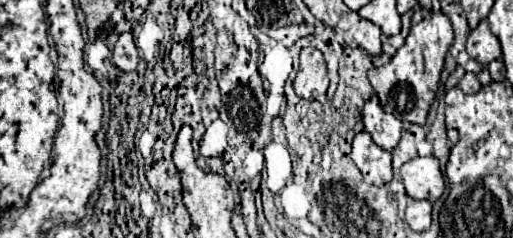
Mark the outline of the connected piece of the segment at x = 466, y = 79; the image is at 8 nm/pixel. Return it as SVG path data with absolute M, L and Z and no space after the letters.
M466 73L466 75L460 79L458 87L460 87L464 93L476 93L476 91L480 89L480 81L476 79L474 73Z

